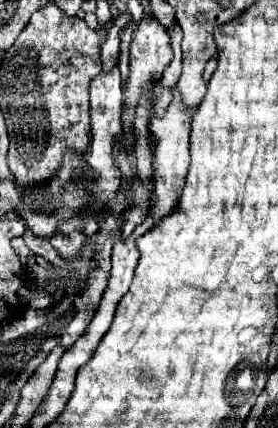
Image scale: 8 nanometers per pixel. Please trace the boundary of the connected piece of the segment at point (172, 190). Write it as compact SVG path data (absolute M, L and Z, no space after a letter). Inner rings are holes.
M174 90L174 100L168 104L168 110L164 116L152 116L150 118L150 134L154 138L154 192L156 192L156 204L152 210L152 218L158 222L162 220L168 210L174 212L176 196L180 194L180 188L184 186L184 176L188 172L190 162L190 110L184 106L180 94Z

